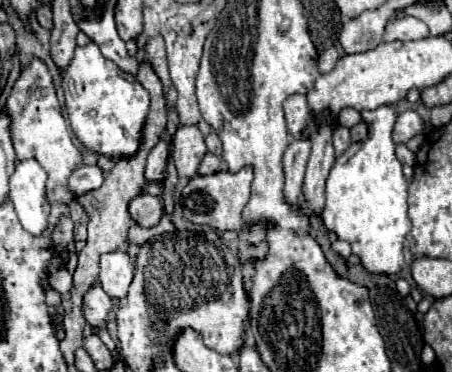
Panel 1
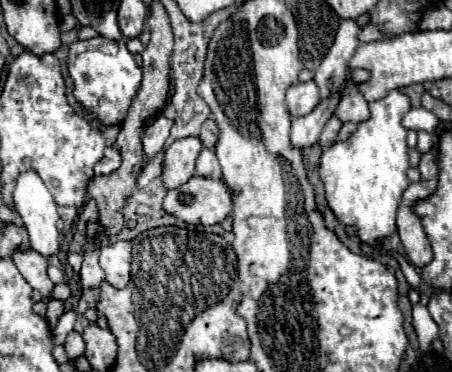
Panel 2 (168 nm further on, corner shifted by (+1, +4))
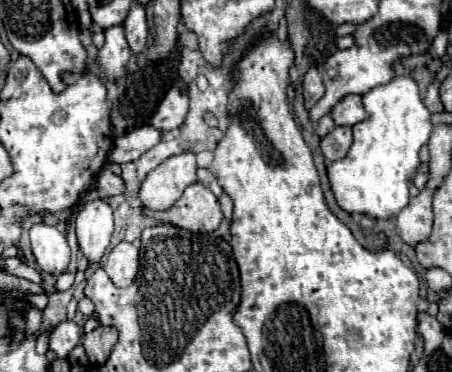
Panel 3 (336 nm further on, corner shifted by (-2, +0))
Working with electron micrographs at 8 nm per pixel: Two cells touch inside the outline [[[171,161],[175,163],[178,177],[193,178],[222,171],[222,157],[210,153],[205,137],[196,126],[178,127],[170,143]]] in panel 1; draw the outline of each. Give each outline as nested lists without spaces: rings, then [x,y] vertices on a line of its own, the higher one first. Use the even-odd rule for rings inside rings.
[[[196,126],[178,127],[170,143],[171,161],[175,163],[178,177],[193,178],[198,175],[201,165],[208,150],[205,137]]]
[[[208,151],[203,160],[201,160],[201,165],[199,165],[198,168],[198,175],[211,175],[222,171],[224,168],[225,165],[222,161],[222,157],[215,156],[215,154]]]

